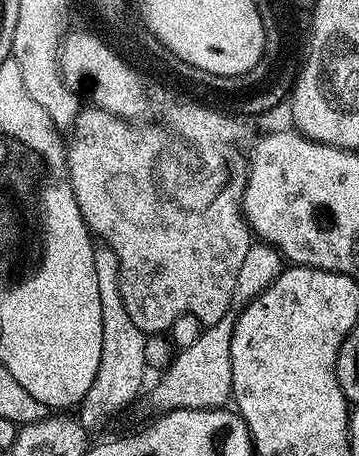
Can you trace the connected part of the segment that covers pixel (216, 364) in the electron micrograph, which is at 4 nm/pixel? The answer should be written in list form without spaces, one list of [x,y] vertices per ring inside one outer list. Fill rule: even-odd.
[[[262,241],[252,242],[249,253],[245,253],[245,261],[241,261],[241,269],[237,269],[237,281],[233,285],[233,297],[231,298],[231,307],[221,317],[221,321],[208,324],[197,342],[192,344],[191,348],[179,351],[168,364],[168,367],[160,374],[161,379],[154,387],[151,393],[151,403],[157,409],[156,412],[166,413],[168,411],[179,410],[181,408],[205,408],[207,410],[216,410],[226,406],[230,400],[232,387],[232,339],[233,330],[236,329],[236,323],[239,320],[239,313],[244,311],[253,300],[265,289],[279,274],[285,269],[285,260],[275,248]]]

